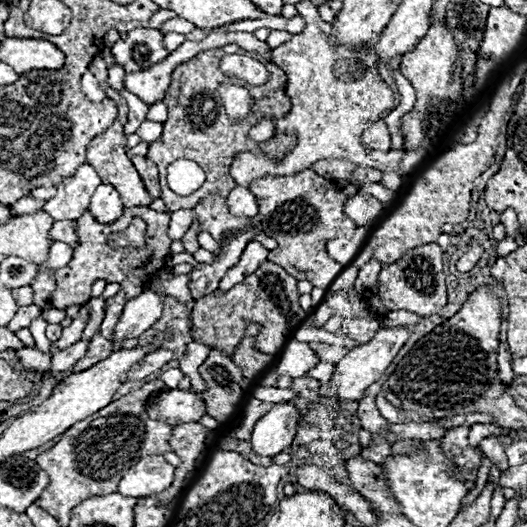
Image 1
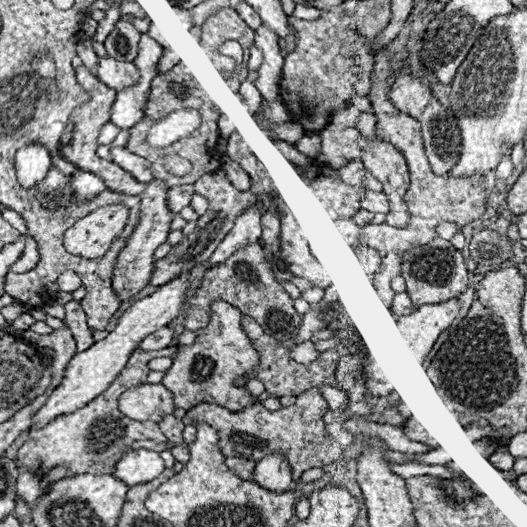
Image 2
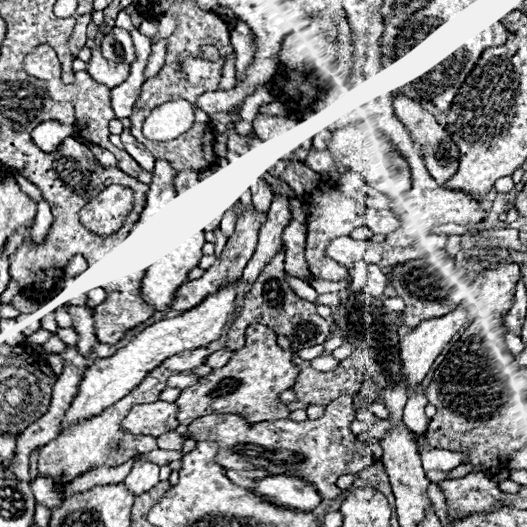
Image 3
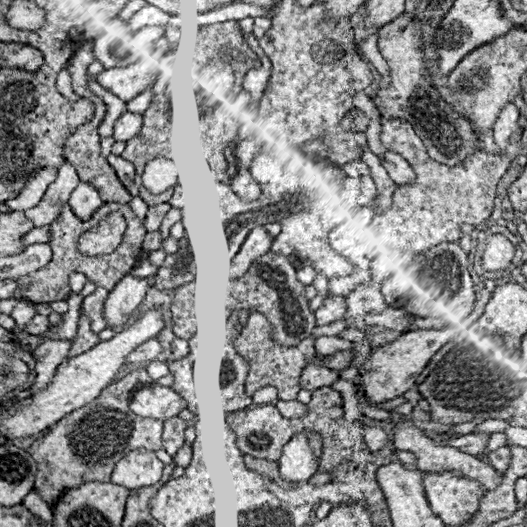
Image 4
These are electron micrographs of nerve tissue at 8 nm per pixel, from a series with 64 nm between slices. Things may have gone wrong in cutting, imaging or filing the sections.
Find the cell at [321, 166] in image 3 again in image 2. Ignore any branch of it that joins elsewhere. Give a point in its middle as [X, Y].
[311, 146]

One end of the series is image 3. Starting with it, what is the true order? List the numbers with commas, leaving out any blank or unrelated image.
3, 2, 4, 1

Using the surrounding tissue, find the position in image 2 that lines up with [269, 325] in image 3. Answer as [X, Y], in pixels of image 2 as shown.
[239, 306]

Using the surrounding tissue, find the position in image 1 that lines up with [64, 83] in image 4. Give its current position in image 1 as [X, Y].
[86, 81]

